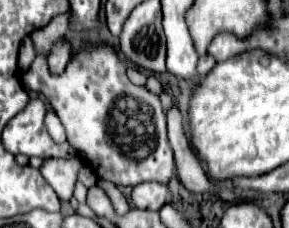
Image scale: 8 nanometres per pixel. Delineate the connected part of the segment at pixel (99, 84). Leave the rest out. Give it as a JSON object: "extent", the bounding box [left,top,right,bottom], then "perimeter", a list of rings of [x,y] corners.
{"extent":[22,46,174,186],"perimeter":[[[110,46],[80,50],[60,76],[52,76],[46,60],[38,56],[28,72],[22,74],[22,82],[28,90],[48,98],[66,128],[68,142],[78,152],[84,152],[88,166],[98,178],[110,180],[116,186],[170,180],[174,156],[166,136],[166,116],[160,98],[128,80],[126,66]]]}

